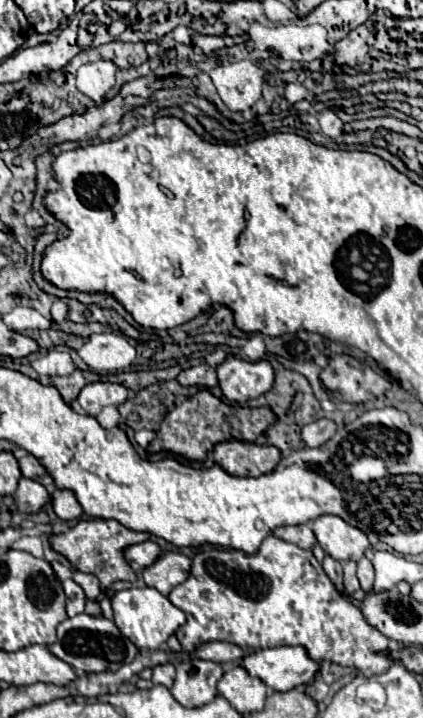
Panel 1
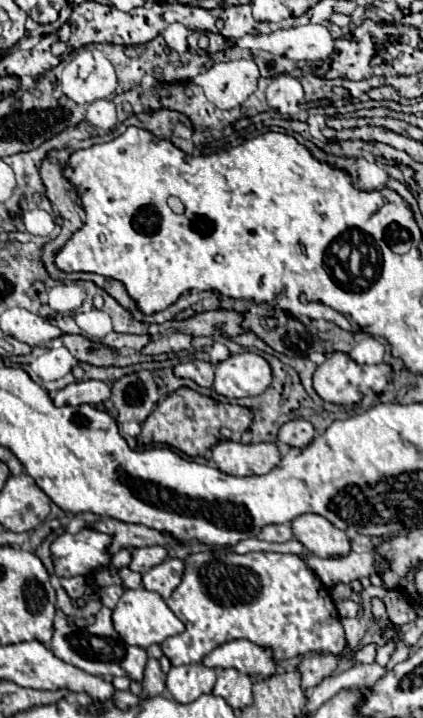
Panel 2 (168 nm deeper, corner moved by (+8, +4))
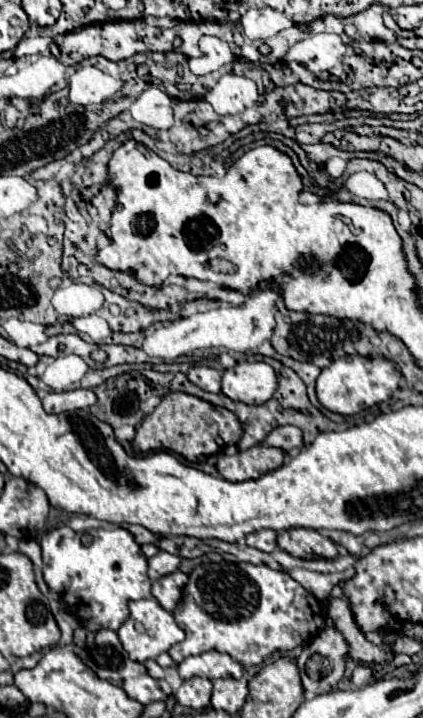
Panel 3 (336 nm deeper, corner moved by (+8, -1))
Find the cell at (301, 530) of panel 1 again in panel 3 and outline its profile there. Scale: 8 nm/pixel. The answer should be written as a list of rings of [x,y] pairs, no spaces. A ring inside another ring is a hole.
[[[260,530],[246,536],[246,546],[258,548],[262,552],[276,550],[276,532],[274,530]]]

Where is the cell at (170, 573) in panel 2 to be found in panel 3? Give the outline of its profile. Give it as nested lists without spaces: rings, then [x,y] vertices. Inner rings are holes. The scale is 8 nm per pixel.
[[[172,572],[168,576],[162,576],[152,584],[152,596],[160,602],[164,610],[172,612],[182,598],[182,590],[186,582],[188,582],[188,576],[184,572]]]

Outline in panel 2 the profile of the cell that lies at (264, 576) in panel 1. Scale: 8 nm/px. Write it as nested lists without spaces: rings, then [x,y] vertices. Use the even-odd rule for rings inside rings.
[[[208,549],[188,555],[184,563],[186,569],[182,575],[182,583],[176,587],[176,591],[166,603],[172,609],[172,613],[186,625],[186,631],[168,637],[160,645],[172,665],[188,665],[194,661],[200,663],[216,647],[236,639],[248,639],[256,645],[272,647],[274,657],[278,661],[306,653],[332,653],[336,657],[348,657],[356,663],[376,661],[376,651],[378,651],[376,643],[362,645],[354,649],[350,655],[346,655],[348,643],[336,605],[328,589],[320,581],[320,577],[316,577],[316,573],[312,573],[312,569],[298,555],[266,553],[266,551],[238,555],[224,549]]]

